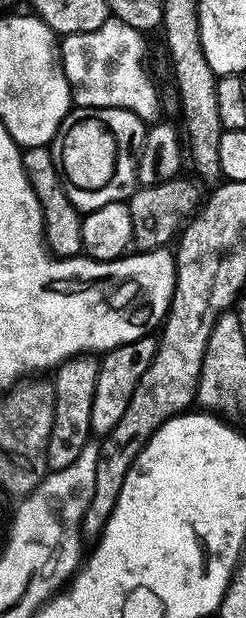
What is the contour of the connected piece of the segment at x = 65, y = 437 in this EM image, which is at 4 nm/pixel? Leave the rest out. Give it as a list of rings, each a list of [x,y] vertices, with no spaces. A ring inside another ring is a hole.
[[[92,355],[70,357],[55,370],[56,406],[48,444],[47,468],[49,470],[70,467],[70,463],[74,463],[78,455],[82,455],[82,447],[90,444],[92,433],[90,407],[94,407],[94,391],[100,374],[100,361],[94,358],[95,356]]]

